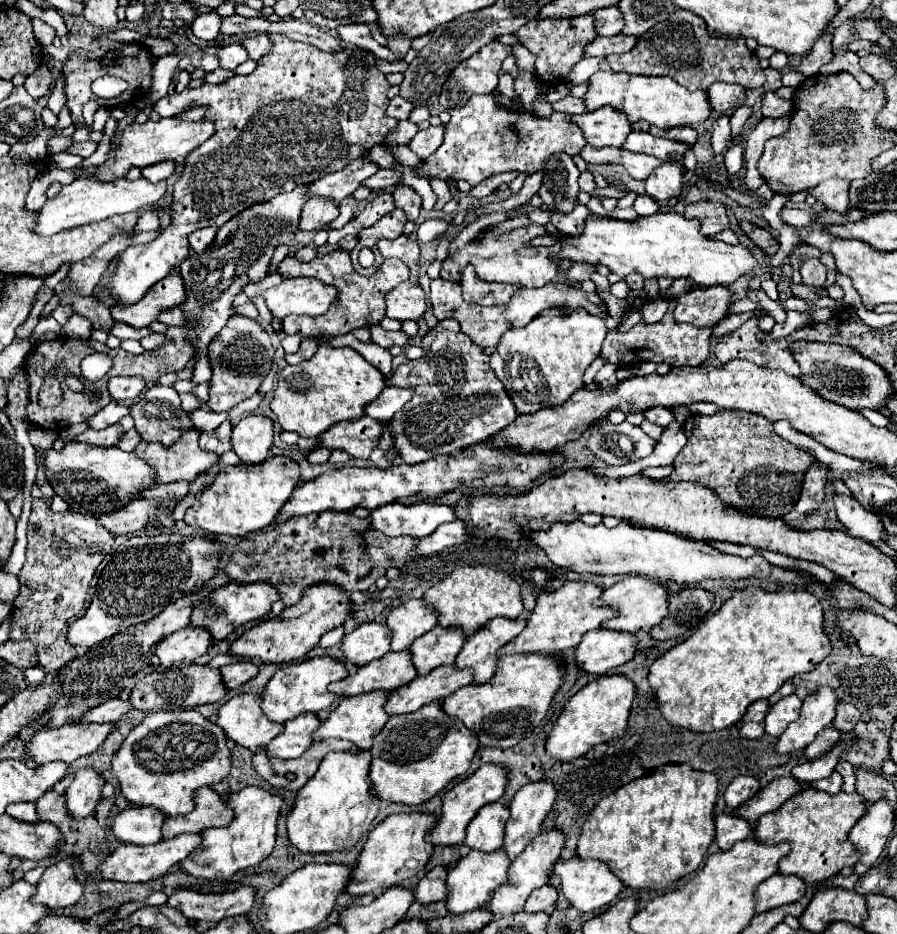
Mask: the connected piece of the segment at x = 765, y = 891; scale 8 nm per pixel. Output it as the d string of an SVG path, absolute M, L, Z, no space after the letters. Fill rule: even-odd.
M773 875L757 889L757 913L795 903L807 891L807 883L797 875Z

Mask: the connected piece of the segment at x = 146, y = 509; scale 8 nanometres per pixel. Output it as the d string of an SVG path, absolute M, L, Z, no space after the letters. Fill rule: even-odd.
M135 499L123 509L99 515L97 519L111 535L127 535L145 529L155 515L157 507L153 507L153 503L141 503L139 499Z

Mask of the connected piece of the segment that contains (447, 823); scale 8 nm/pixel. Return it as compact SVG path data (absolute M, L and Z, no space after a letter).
M485 763L471 777L467 777L465 781L457 783L451 791L447 791L443 795L443 813L441 813L435 829L427 835L429 843L435 843L435 845L459 845L459 843L463 843L465 829L467 829L469 821L477 815L477 811L483 805L497 801L505 793L505 785L509 781L507 775L509 775L509 767L507 765Z

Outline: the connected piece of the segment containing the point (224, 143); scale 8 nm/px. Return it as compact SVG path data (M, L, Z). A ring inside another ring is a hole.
M269 35L269 39L273 39L273 49L257 63L257 69L249 75L235 75L219 85L207 85L203 83L201 87L197 89L185 89L177 95L165 95L161 101L155 103L155 111L161 115L161 117L171 117L175 113L181 113L181 111L187 111L193 109L193 107L207 107L207 113L205 113L205 121L213 121L215 125L215 133L213 137L209 137L201 147L197 147L195 151L189 153L189 157L185 159L183 163L183 173L181 177L177 179L175 183L175 191L173 191L173 203L171 203L171 225L167 229L163 229L153 241L145 243L145 245L135 245L135 247L127 247L121 255L119 255L119 263L115 267L115 271L105 271L103 277L101 277L101 283L109 283L109 291L105 291L101 285L95 287L95 293L101 301L113 305L113 303L137 303L145 291L149 287L153 287L157 281L161 281L163 277L167 277L181 261L185 261L185 257L189 255L189 241L187 241L187 235L195 229L201 229L201 227L221 227L221 223L227 223L233 215L245 211L245 207L251 207L251 205L257 205L257 203L263 203L279 193L287 193L287 191L293 191L295 187L299 185L309 185L317 179L321 179L323 175L329 175L329 173L335 173L335 171L341 171L343 167L347 167L351 161L359 161L365 157L365 153L375 147L375 145L383 145L387 135L397 129L399 121L397 119L391 119L385 115L387 107L389 107L389 99L387 99L387 89L391 87L385 79L385 75L377 69L375 65L375 55L369 53L369 51L339 51L339 53L325 53L325 51L319 51L317 47L309 45L309 43L301 43L301 41L291 41L287 35Z

